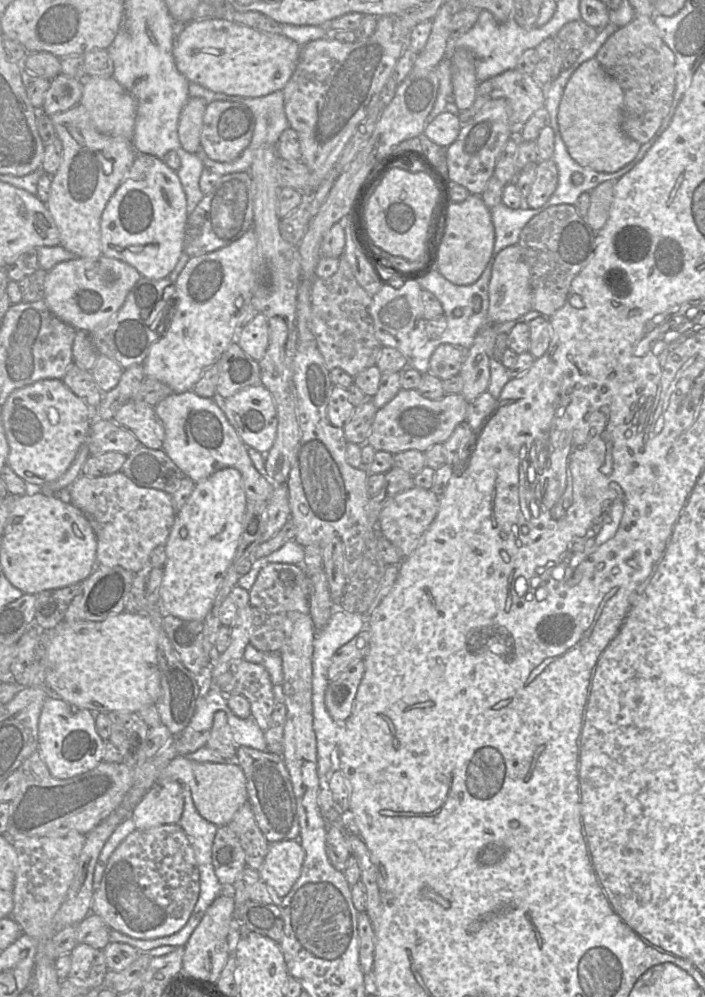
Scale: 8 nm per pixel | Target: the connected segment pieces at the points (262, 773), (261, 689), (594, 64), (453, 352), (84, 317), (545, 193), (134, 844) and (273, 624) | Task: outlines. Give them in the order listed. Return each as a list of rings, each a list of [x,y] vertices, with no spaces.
[[[238,746],[236,758],[237,764],[242,768],[246,777],[248,802],[267,842],[270,844],[277,841],[298,840],[300,827],[296,800],[282,756],[247,746]]]
[[[244,658],[234,660],[229,670],[216,680],[215,685],[225,696],[236,694],[245,696],[250,702],[251,715],[260,729],[266,731],[269,728],[275,699],[270,675],[262,664],[248,662]]]
[[[595,57],[583,62],[572,74],[562,95],[557,119],[567,151],[579,165],[597,172],[612,173],[620,170],[636,157],[641,144],[628,137],[621,128],[623,104],[622,88]]]
[[[441,344],[432,353],[429,373],[442,381],[458,375],[468,350],[461,350],[461,347],[452,344]]]
[[[105,255],[97,259],[75,257],[47,271],[42,299],[56,317],[76,330],[90,333],[118,312],[141,277],[133,266]]]
[[[553,159],[538,161],[535,180],[525,198],[524,206],[528,208],[543,206],[556,190],[557,184],[558,169]]]
[[[178,823],[135,829],[110,856],[100,885],[93,894],[91,913],[100,916],[112,930],[132,938],[162,938],[175,934],[185,926],[198,900],[199,891],[200,874],[194,850]]]
[[[269,563],[264,566],[249,590],[253,614],[250,644],[263,653],[279,653],[291,632],[289,612],[309,614],[310,580],[304,568],[294,564]]]

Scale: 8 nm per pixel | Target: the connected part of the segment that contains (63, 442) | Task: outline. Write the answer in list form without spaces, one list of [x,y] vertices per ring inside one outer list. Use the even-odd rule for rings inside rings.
[[[59,379],[39,380],[14,390],[1,406],[9,445],[7,464],[29,486],[56,481],[68,470],[80,446],[88,441],[91,411],[92,408]]]

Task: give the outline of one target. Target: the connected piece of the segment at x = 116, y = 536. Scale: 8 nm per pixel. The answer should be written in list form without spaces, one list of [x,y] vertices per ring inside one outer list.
[[[123,472],[102,477],[80,475],[67,488],[70,503],[88,519],[97,540],[97,565],[121,566],[135,574],[145,573],[151,552],[159,545],[165,545],[172,529],[176,511],[172,497],[164,491],[137,486]]]

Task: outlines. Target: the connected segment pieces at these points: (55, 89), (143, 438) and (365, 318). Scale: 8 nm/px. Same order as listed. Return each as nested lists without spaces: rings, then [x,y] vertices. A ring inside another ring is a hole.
[[[60,73],[50,81],[41,111],[48,116],[65,112],[80,103],[83,93],[83,81]]]
[[[127,401],[117,409],[113,421],[131,432],[141,446],[163,449],[164,430],[154,407],[144,402]]]
[[[344,252],[338,259],[338,269],[332,276],[314,278],[311,294],[313,334],[328,370],[340,368],[354,378],[376,365],[383,346],[374,331],[372,296],[358,284]]]

